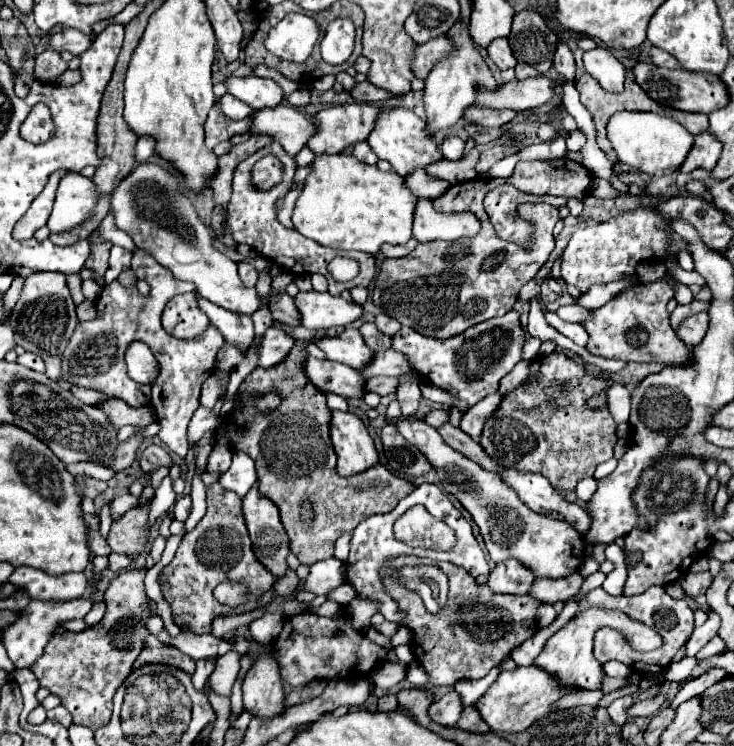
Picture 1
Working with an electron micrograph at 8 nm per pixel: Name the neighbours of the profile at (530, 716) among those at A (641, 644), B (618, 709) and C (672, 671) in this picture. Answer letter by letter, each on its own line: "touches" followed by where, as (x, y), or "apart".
A: touches (554, 674)
B: apart
C: apart

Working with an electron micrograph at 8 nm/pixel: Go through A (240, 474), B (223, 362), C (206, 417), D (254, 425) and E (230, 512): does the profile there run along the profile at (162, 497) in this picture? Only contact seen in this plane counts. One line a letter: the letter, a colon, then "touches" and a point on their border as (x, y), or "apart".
A: apart
B: apart
C: apart
D: apart
E: apart

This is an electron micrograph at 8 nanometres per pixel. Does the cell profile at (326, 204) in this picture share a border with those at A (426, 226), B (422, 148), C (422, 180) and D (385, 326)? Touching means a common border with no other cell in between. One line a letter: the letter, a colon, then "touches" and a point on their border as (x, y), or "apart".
A: touches (412, 217)
B: touches (398, 173)
C: touches (408, 189)
D: apart

